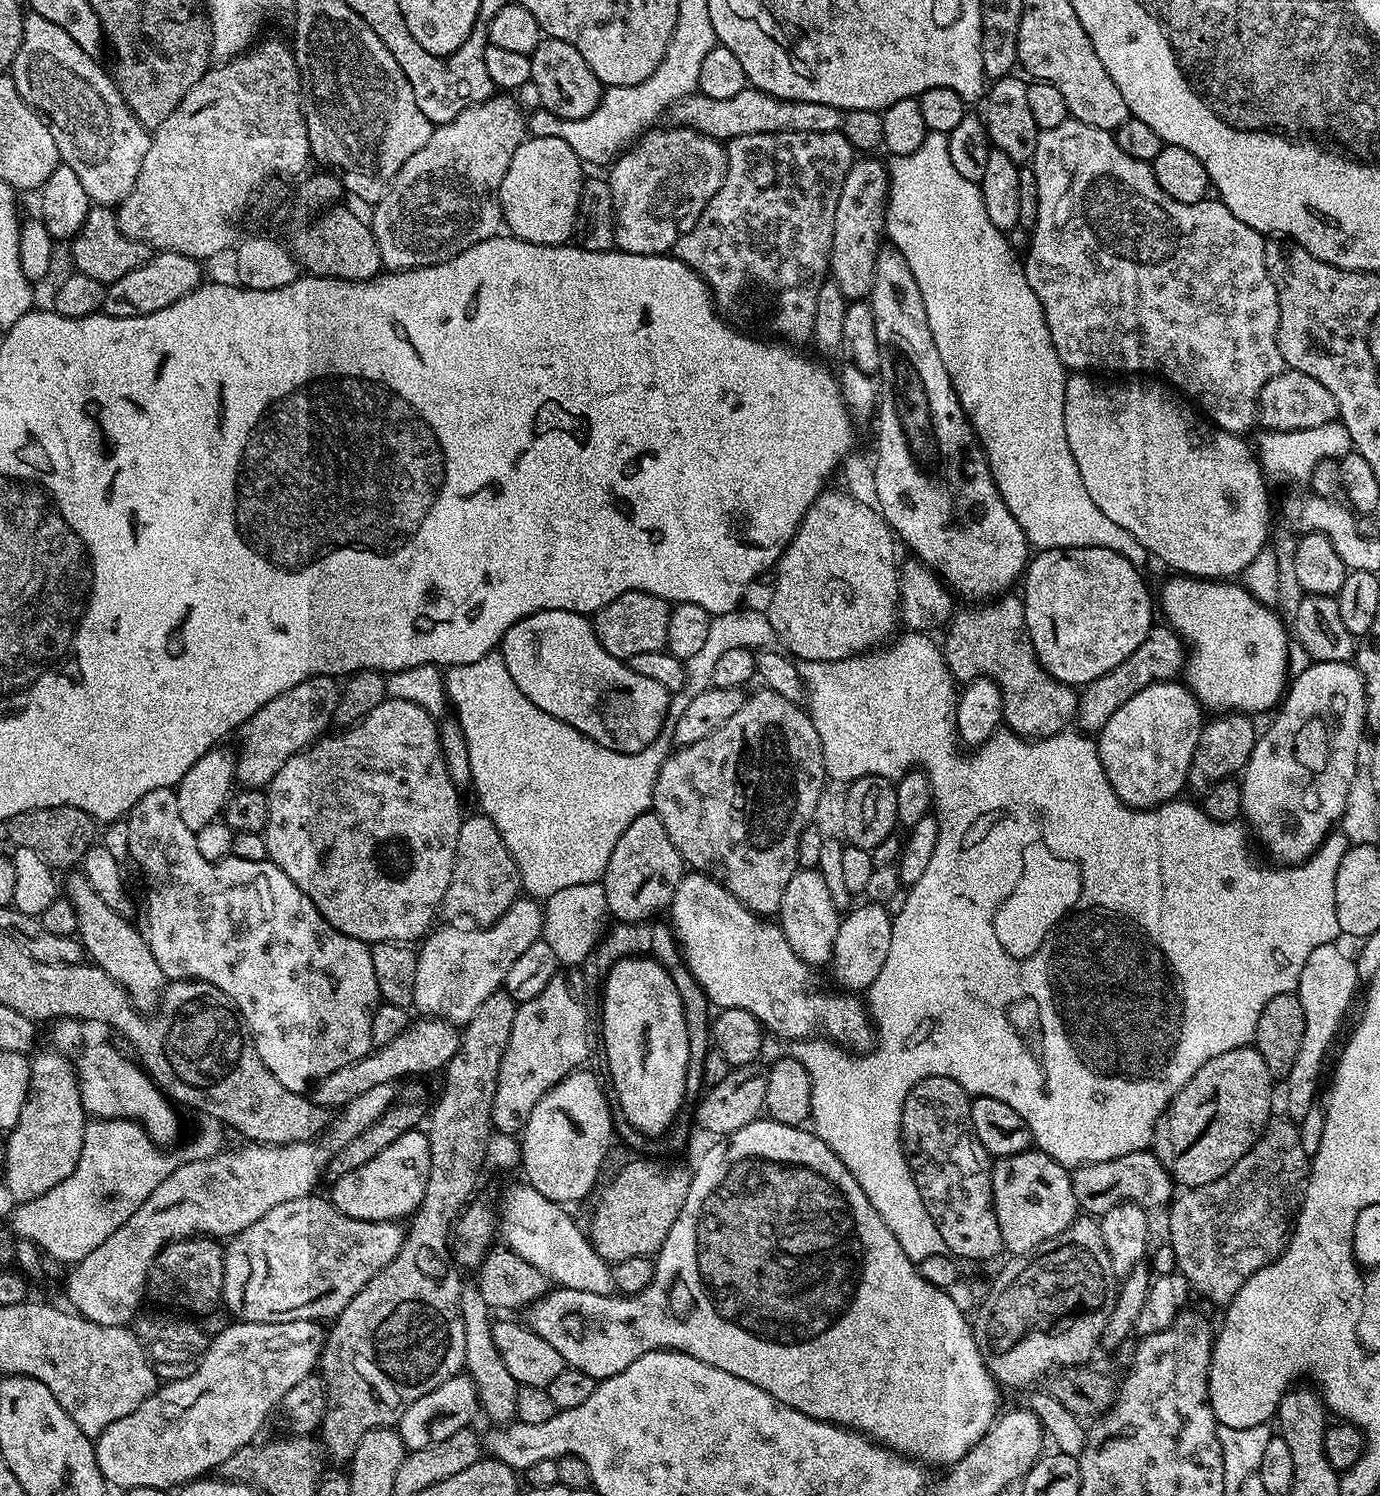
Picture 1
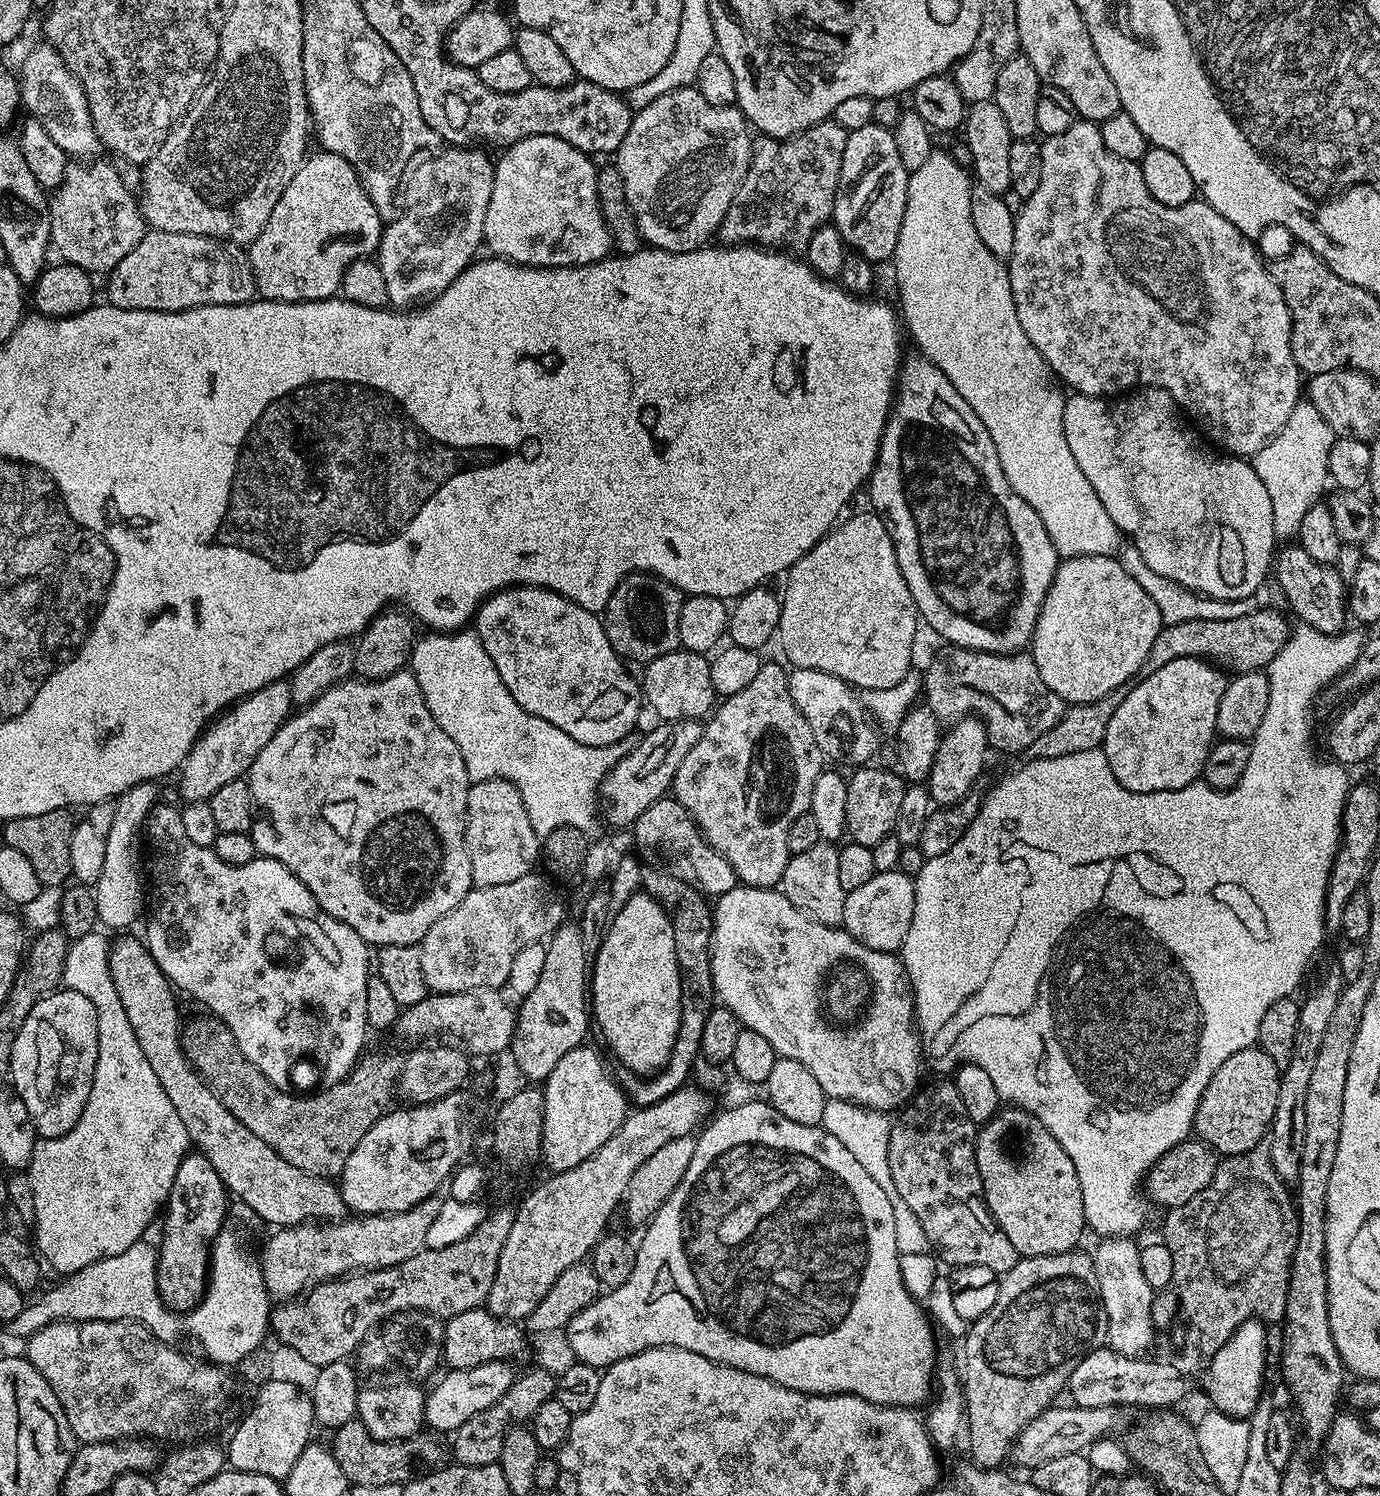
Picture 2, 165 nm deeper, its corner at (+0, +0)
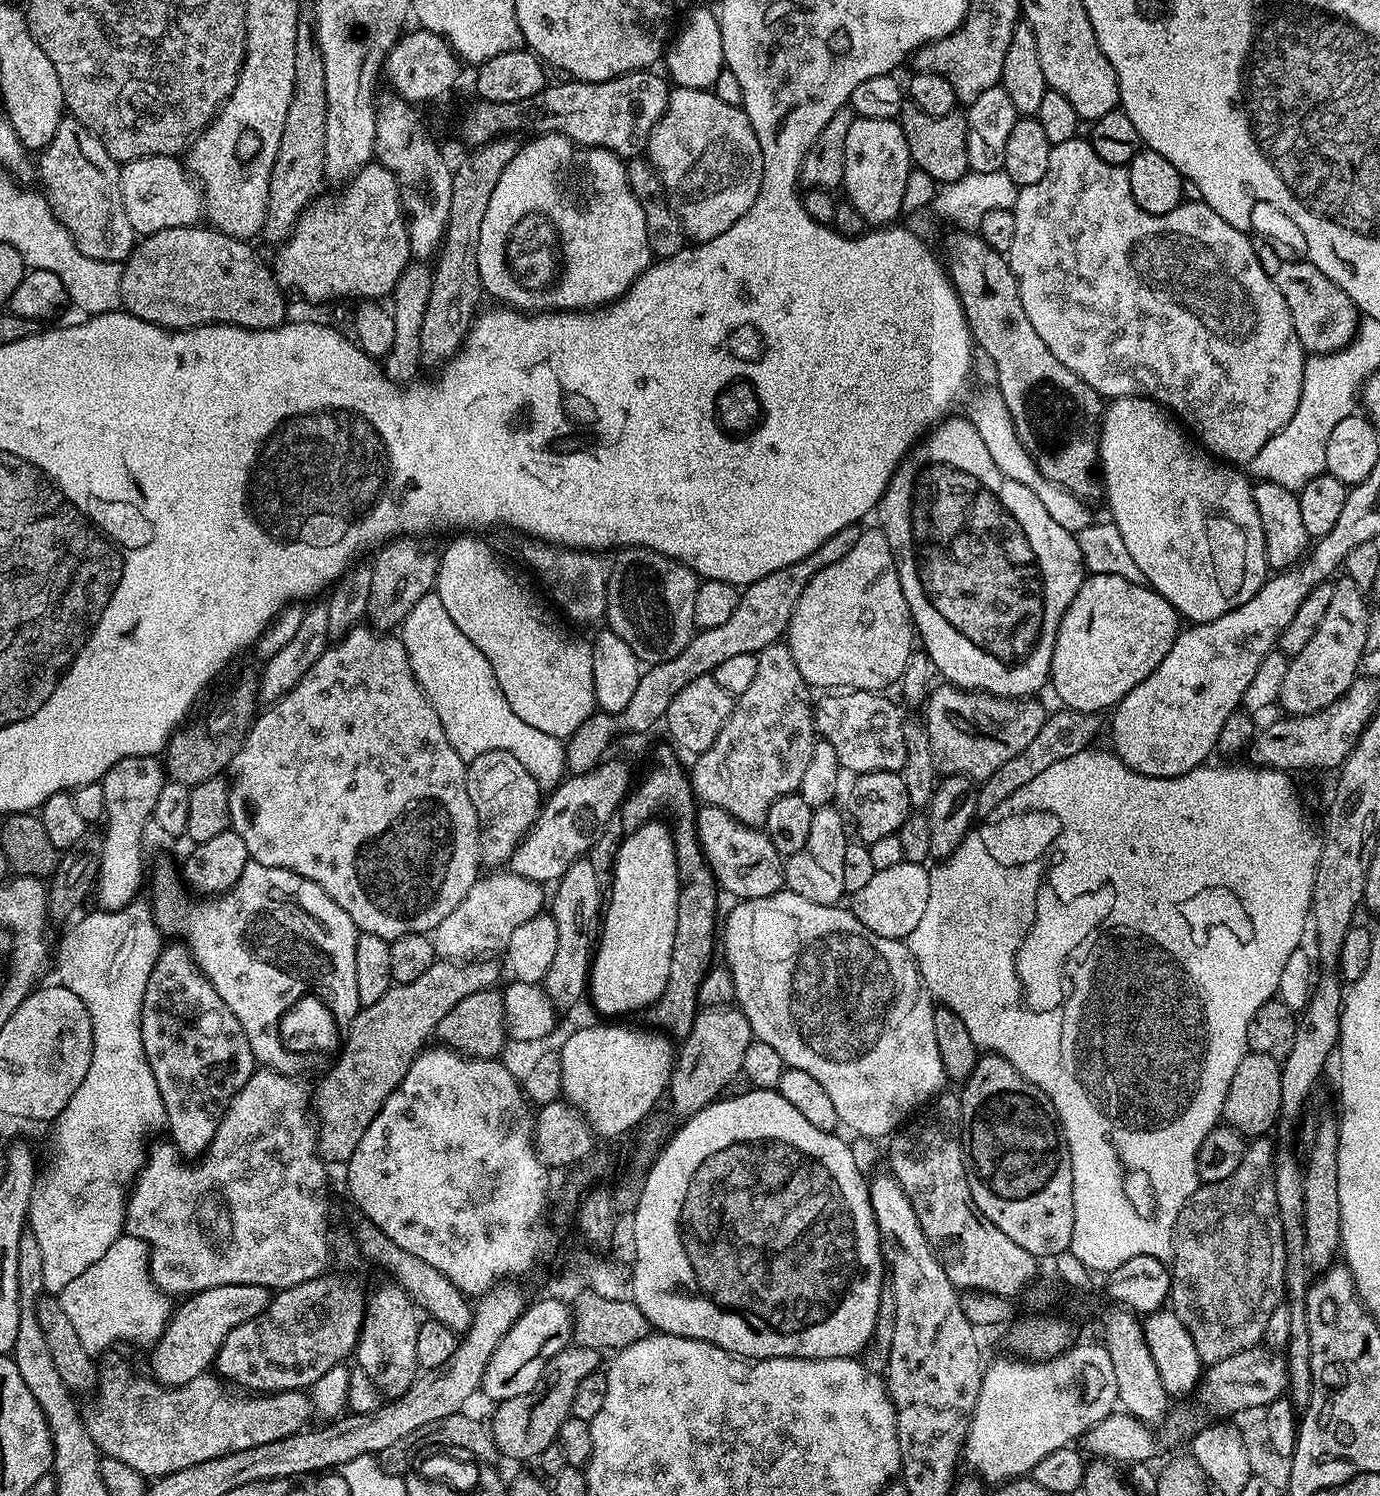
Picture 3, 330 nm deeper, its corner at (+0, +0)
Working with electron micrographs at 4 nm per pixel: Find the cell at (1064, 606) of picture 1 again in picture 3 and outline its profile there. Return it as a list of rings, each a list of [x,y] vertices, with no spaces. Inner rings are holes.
[[[1117,574],[1089,575],[1082,582],[1078,594],[1074,594],[1074,602],[1070,602],[1070,606],[1058,626],[1058,634],[1054,642],[1054,654],[1052,655],[1050,688],[1056,691],[1057,698],[1061,700],[1060,704],[1065,709],[1071,709],[1073,712],[1094,712],[1100,714],[1103,713],[1103,708],[1108,708],[1107,710],[1115,709],[1120,700],[1126,698],[1126,694],[1130,694],[1130,690],[1134,690],[1134,686],[1138,686],[1138,682],[1142,682],[1148,677],[1162,662],[1162,658],[1166,658],[1166,654],[1170,654],[1170,646],[1174,646],[1176,637],[1180,635],[1181,631],[1182,620],[1176,611],[1176,607],[1166,598],[1162,598],[1162,594],[1158,594],[1147,583],[1135,584],[1134,582],[1128,582],[1126,578],[1119,577]]]

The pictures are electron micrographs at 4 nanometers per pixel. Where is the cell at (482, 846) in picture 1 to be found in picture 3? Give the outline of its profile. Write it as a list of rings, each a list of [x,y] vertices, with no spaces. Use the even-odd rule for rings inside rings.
[[[490,750],[467,761],[466,790],[470,794],[470,802],[474,802],[476,817],[480,823],[481,861],[485,865],[507,865],[521,838],[527,834],[529,826],[540,813],[542,790],[538,782],[534,782],[530,770],[526,770],[526,766],[522,766],[522,762],[514,758],[514,754]]]

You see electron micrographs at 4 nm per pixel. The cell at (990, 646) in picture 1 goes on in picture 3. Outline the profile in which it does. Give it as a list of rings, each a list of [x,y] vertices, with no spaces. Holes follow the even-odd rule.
[[[947,682],[937,683],[928,693],[928,709],[922,713],[937,773],[941,777],[968,776],[974,782],[990,778],[1010,758],[1022,754],[1042,730],[1046,709],[1038,701],[992,696],[989,692],[965,690]]]

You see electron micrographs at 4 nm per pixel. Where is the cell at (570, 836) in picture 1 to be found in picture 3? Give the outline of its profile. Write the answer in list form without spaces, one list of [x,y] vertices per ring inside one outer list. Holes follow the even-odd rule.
[[[434,594],[419,598],[400,624],[398,635],[410,658],[410,670],[414,670],[418,686],[426,694],[430,706],[434,706],[434,714],[438,714],[438,722],[442,722],[442,730],[446,730],[450,746],[454,746],[465,761],[490,750],[502,750],[506,754],[514,754],[514,758],[518,758],[518,762],[530,770],[541,790],[551,790],[565,779],[565,741],[559,736],[542,734],[538,726],[526,726],[526,722],[522,722],[514,710],[510,710],[510,702],[506,702],[498,686],[498,678],[494,678],[494,670],[490,670],[490,662],[486,662],[486,654],[482,654],[482,650],[478,650],[478,646],[474,646],[474,642],[470,642],[470,638],[466,638],[458,626],[454,626],[454,618],[450,618],[450,614],[446,614],[446,606],[442,606],[442,598]]]

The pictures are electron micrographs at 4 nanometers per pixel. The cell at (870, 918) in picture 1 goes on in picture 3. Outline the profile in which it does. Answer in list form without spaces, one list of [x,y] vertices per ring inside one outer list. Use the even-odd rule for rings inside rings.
[[[902,862],[876,872],[868,885],[851,895],[850,911],[868,930],[891,940],[907,939],[918,926],[929,898],[929,869],[924,864]]]

